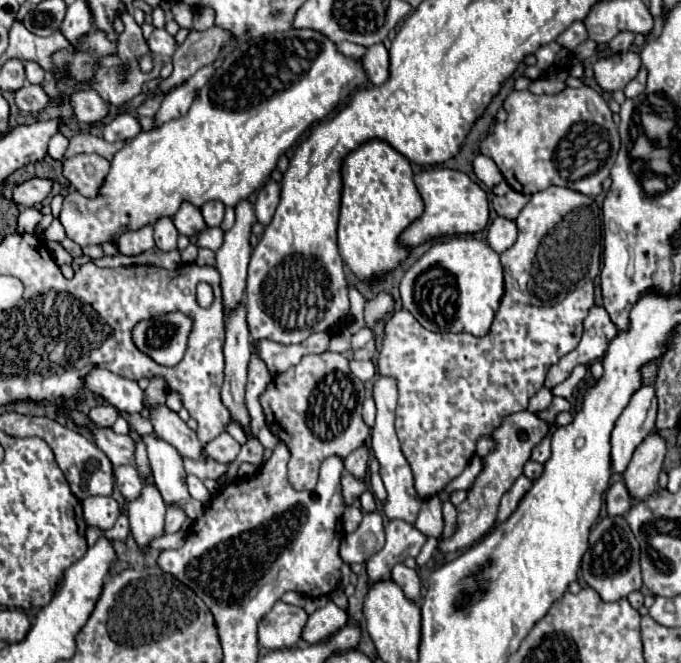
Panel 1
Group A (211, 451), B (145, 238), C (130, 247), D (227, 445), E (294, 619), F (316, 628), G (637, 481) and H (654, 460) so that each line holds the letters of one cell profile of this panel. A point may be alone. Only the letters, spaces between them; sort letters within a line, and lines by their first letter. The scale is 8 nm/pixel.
A D
B C
E
F
G H

